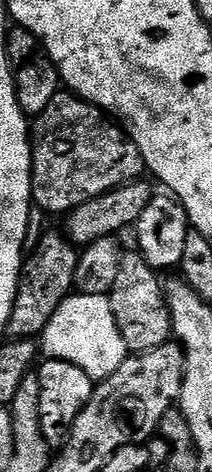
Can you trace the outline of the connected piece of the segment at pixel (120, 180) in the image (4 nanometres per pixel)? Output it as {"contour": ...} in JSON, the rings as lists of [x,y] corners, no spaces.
{"contour":[[[68,90],[51,98],[51,106],[32,121],[31,143],[33,204],[45,212],[68,214],[83,202],[91,202],[91,198],[142,179],[146,171],[135,142],[120,123],[110,119],[105,109],[80,100]]]}

